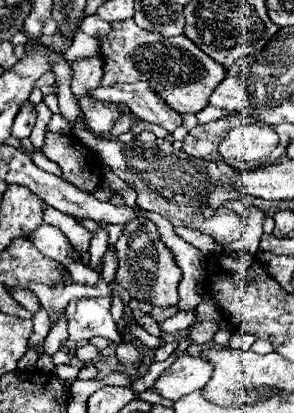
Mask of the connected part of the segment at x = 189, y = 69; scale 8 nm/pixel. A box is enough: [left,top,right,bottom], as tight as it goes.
[100,20,224,114]

